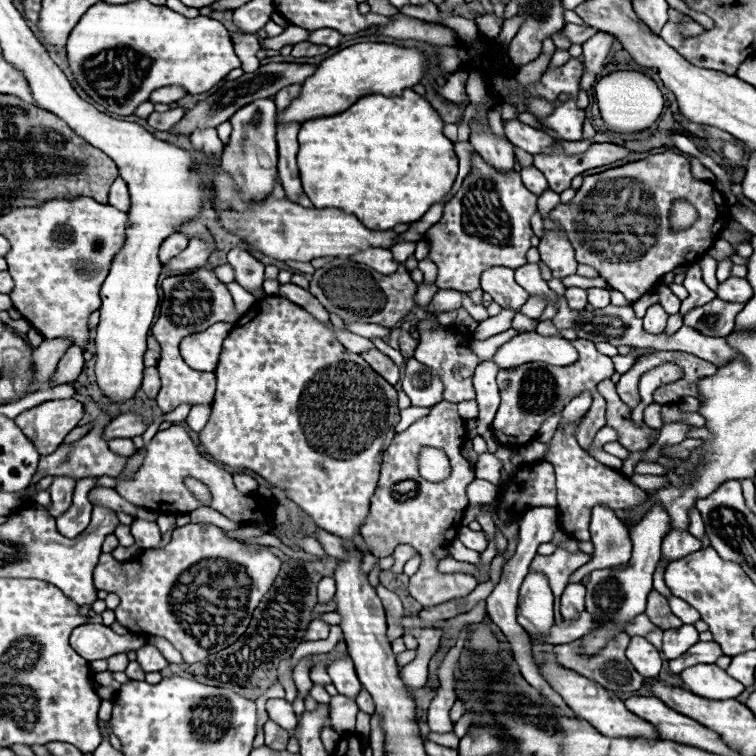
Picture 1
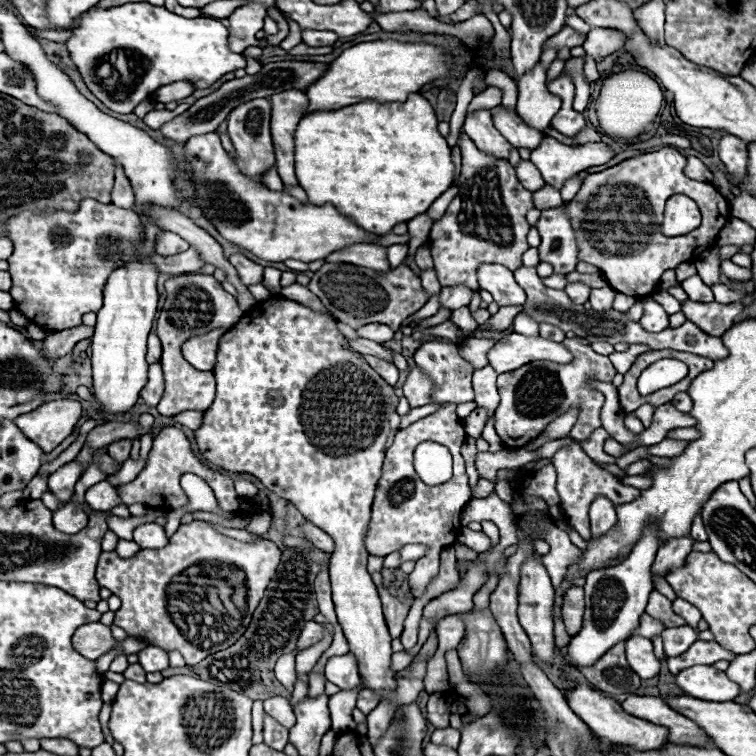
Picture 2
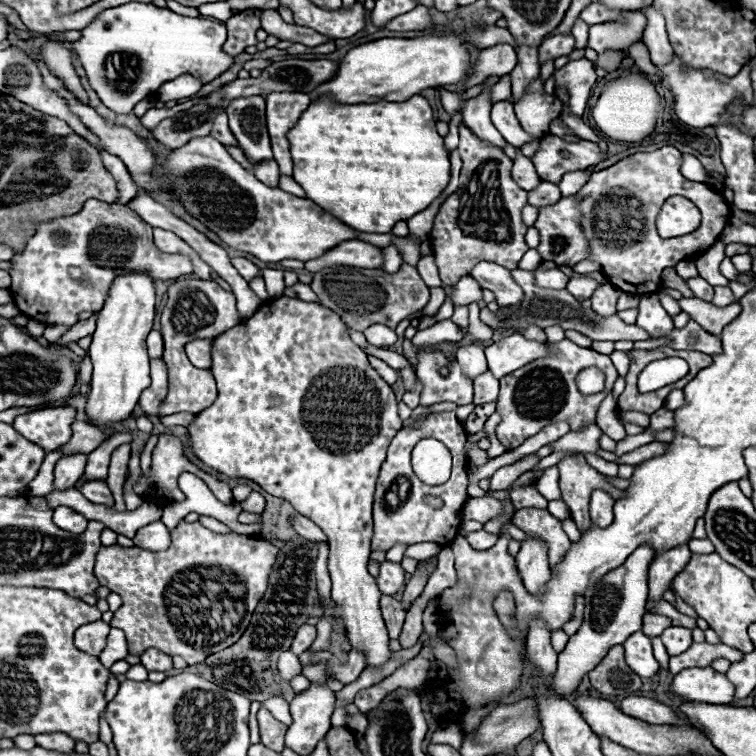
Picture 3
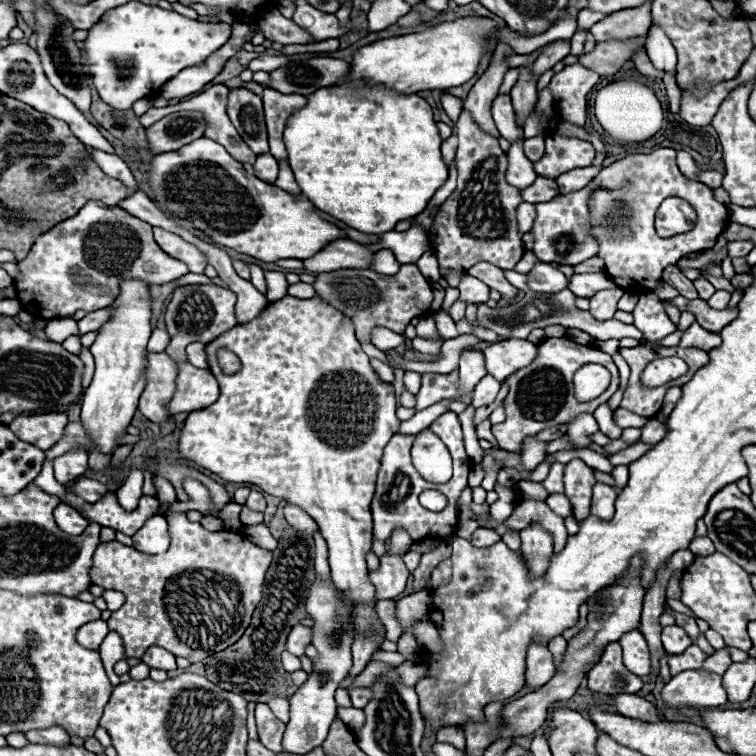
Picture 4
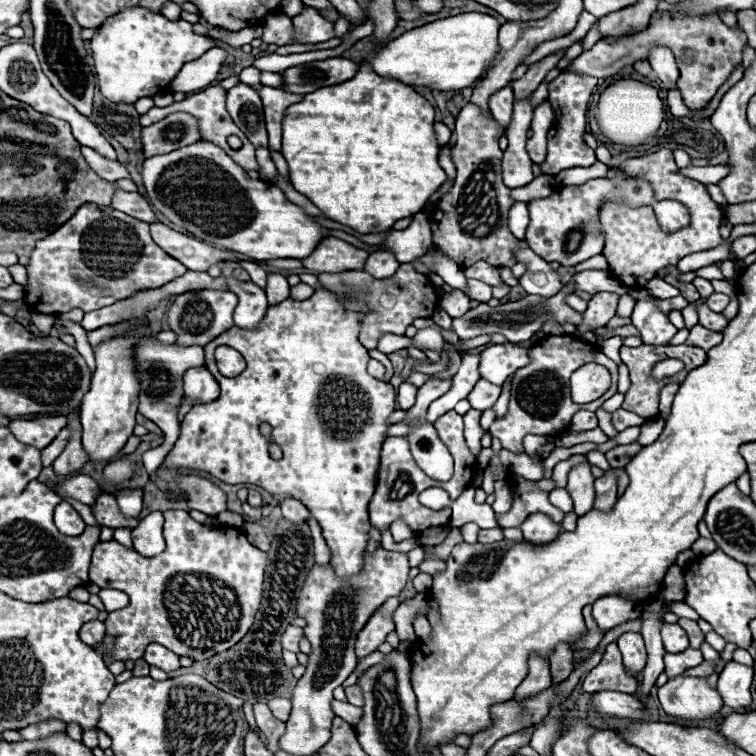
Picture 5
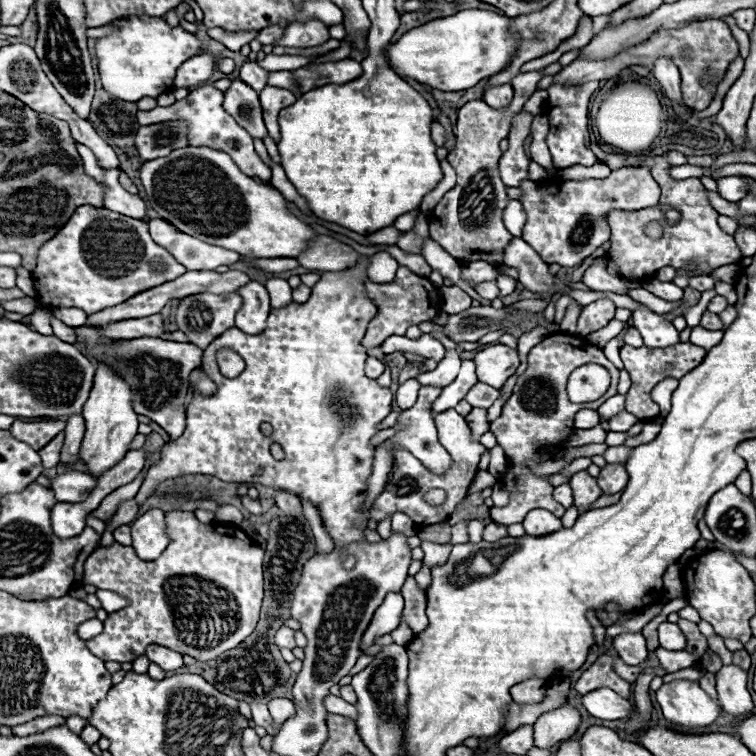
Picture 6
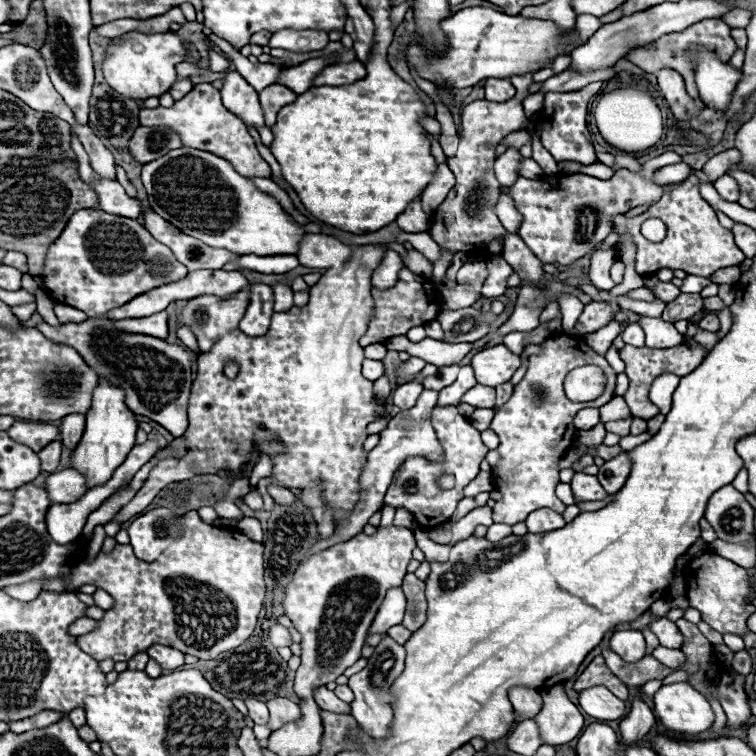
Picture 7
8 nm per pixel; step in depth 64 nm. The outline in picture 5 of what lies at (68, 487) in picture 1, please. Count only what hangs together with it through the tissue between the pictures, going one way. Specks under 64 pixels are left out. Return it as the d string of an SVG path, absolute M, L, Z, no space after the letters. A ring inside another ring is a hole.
M78 418L76 420L70 420L68 422L68 428L70 428L70 440L64 448L64 452L56 458L56 462L52 464L56 474L60 478L64 476L70 476L72 472L80 470L86 462L88 462L88 456L84 454L82 450L82 444L80 444L80 438L82 438L82 426L78 424Z

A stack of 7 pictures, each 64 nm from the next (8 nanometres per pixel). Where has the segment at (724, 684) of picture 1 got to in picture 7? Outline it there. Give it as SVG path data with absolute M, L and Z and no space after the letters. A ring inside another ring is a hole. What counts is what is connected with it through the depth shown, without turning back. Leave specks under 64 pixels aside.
M688 682L662 686L654 694L654 712L670 732L680 736L700 734L714 722L708 700Z

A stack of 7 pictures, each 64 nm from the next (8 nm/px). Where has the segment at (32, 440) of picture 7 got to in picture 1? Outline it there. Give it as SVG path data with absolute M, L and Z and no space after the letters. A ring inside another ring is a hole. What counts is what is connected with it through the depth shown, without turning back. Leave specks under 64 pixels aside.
M48 400L26 412L22 412L14 422L20 430L34 442L42 456L52 454L66 434L74 430L84 414L84 404L68 400Z

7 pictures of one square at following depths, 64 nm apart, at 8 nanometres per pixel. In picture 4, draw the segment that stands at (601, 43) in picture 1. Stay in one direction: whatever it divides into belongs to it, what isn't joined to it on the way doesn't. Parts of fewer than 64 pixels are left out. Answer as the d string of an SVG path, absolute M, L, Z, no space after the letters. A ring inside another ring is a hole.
M646 2L644 6L638 6L638 8L618 10L616 14L610 14L604 20L596 22L590 28L590 32L594 34L596 42L644 36L648 34L650 24L652 24L650 8L652 8L652 2Z

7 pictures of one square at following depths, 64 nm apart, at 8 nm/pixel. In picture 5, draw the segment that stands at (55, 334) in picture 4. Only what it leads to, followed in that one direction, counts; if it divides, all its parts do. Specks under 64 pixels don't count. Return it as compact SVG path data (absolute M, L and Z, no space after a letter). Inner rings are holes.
M60 322L60 324L66 328L68 334L72 334L72 336L76 338L76 348L78 348L78 352L86 358L88 366L94 370L94 350L92 350L92 346L90 346L90 342L88 342L88 332L86 332L80 324L74 324L74 322Z

